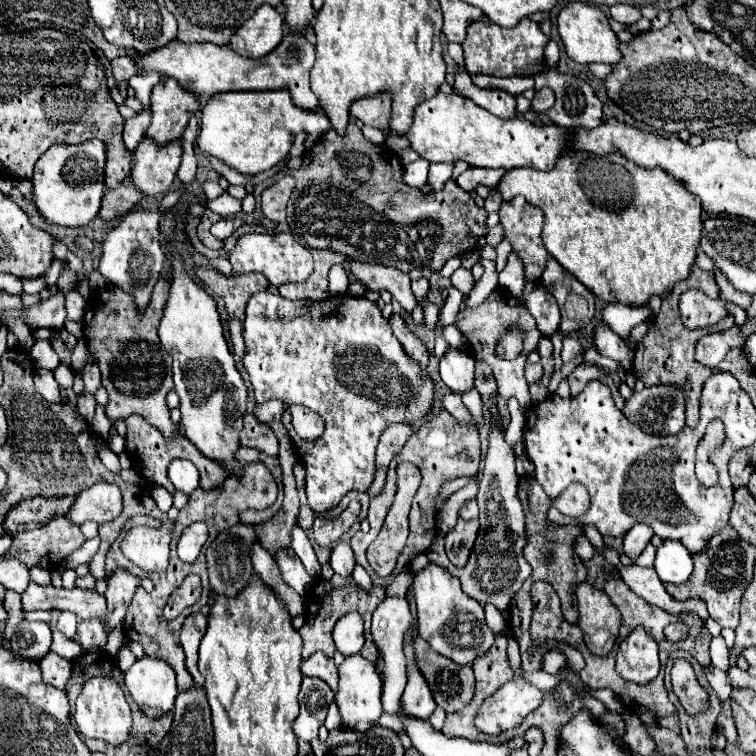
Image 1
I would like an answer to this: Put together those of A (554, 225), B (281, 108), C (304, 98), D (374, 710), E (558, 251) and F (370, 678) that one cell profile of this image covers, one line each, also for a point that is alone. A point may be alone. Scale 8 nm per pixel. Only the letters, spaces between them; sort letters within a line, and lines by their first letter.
A E
B
C
D F

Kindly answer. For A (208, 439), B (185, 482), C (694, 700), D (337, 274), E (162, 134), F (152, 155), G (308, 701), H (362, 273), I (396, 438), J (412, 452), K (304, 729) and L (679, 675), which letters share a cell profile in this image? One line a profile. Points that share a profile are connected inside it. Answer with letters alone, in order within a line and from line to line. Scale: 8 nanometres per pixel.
A
B
C L
D
E
F
G K
H
I
J

